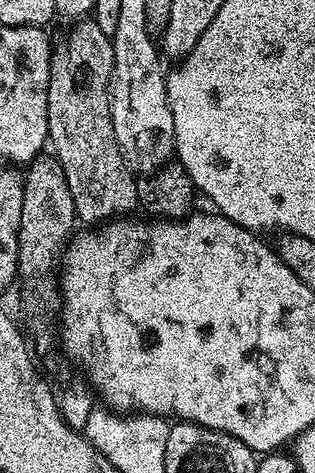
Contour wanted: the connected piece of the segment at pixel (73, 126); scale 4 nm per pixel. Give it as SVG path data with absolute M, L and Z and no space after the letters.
M83 17L77 22L73 24L74 32L71 33L70 36L66 39L66 44L63 45L62 48L55 50L50 57L50 80L48 81L48 133L50 134L48 143L52 148L52 154L54 158L60 161L60 165L64 169L64 181L68 181L68 193L72 193L72 205L74 206L74 214L76 216L77 222L82 225L105 225L119 217L129 216L131 213L129 211L138 211L140 204L138 201L138 185L136 182L136 176L133 171L127 167L126 162L124 161L124 157L120 157L120 145L116 145L116 133L112 133L112 117L110 116L110 82L112 81L112 77L114 76L114 54L112 53L112 38L109 35L106 35L102 30L100 30L100 25L96 25L94 23L93 18Z

